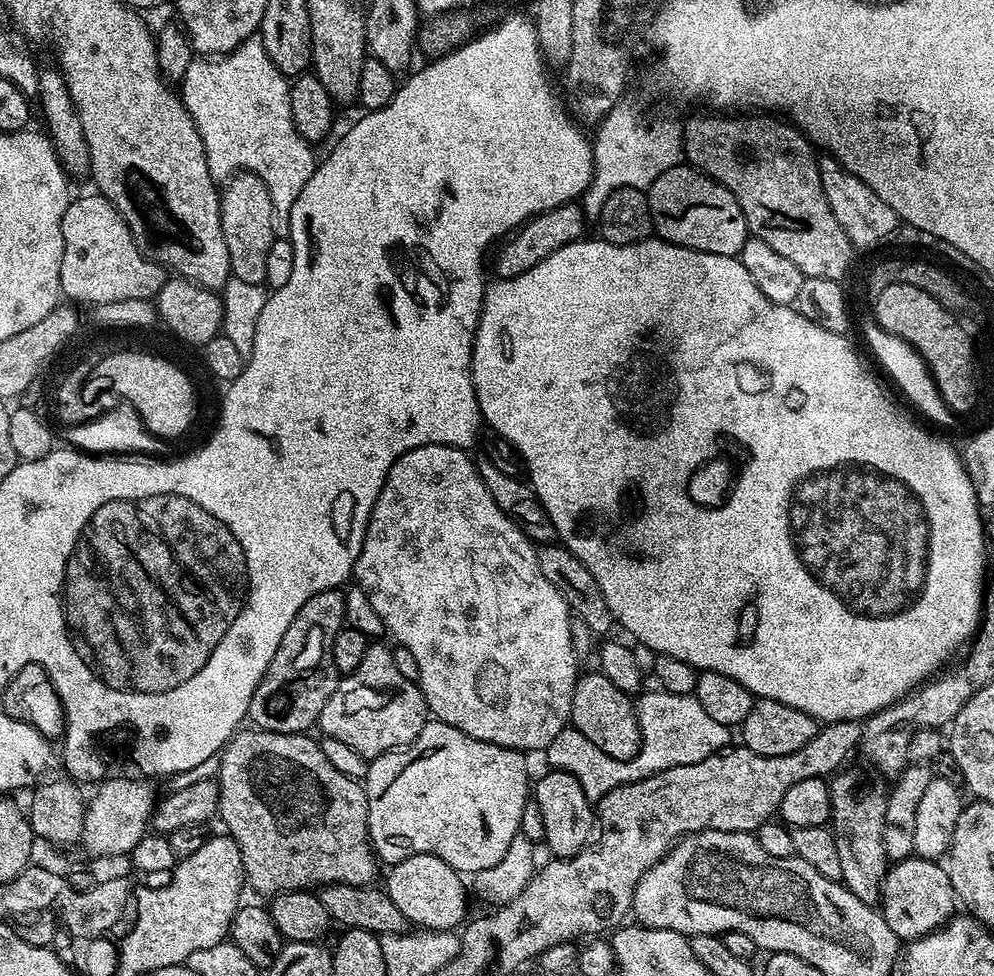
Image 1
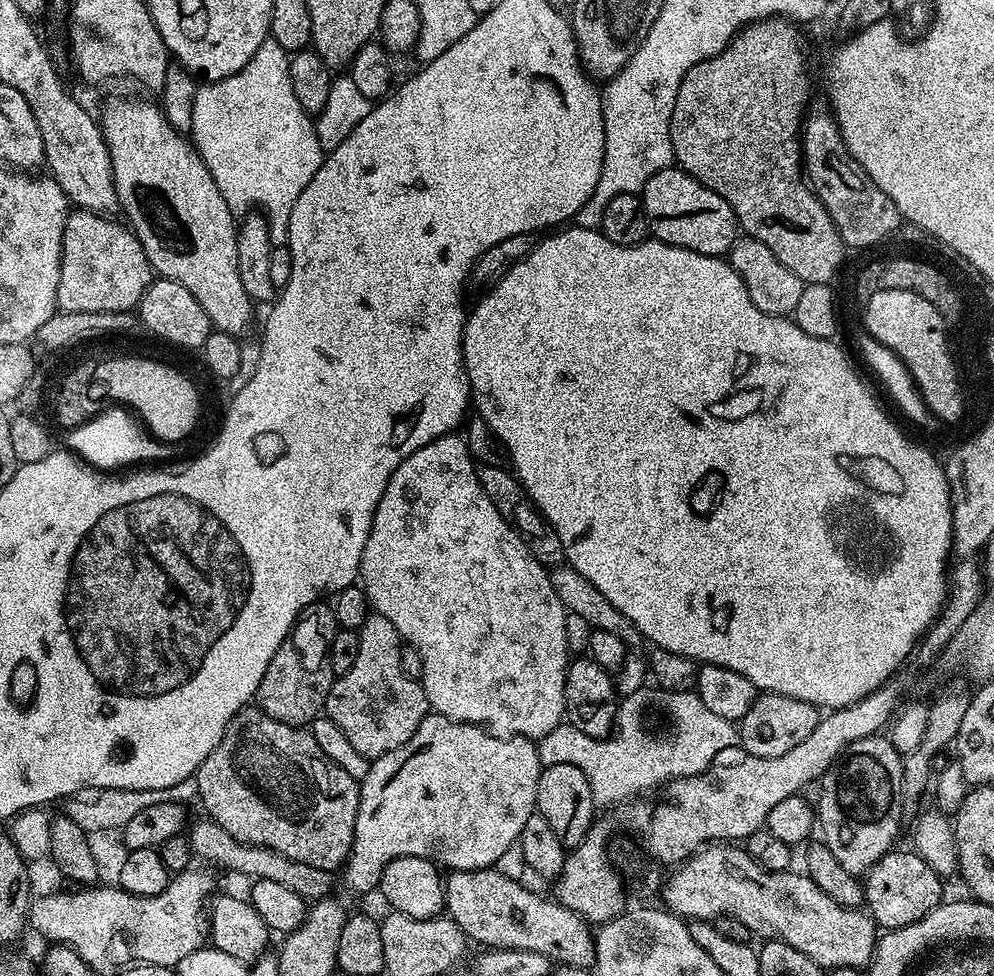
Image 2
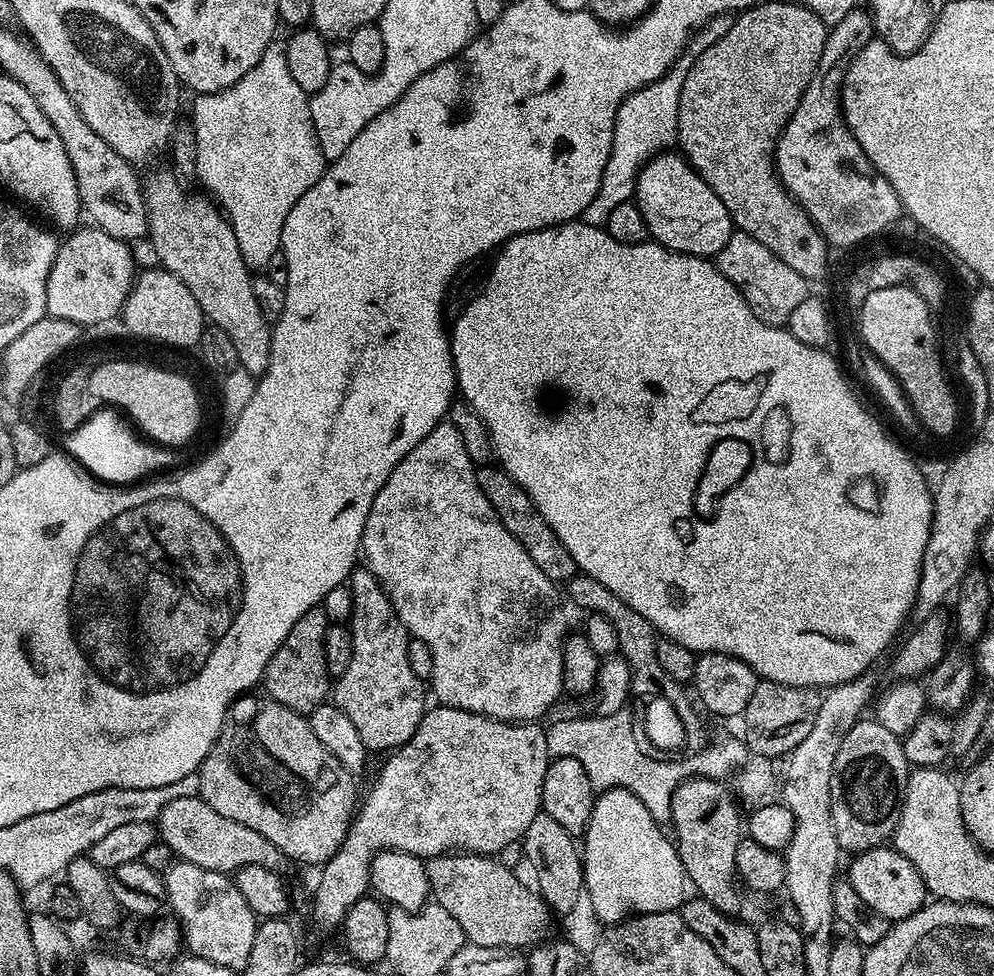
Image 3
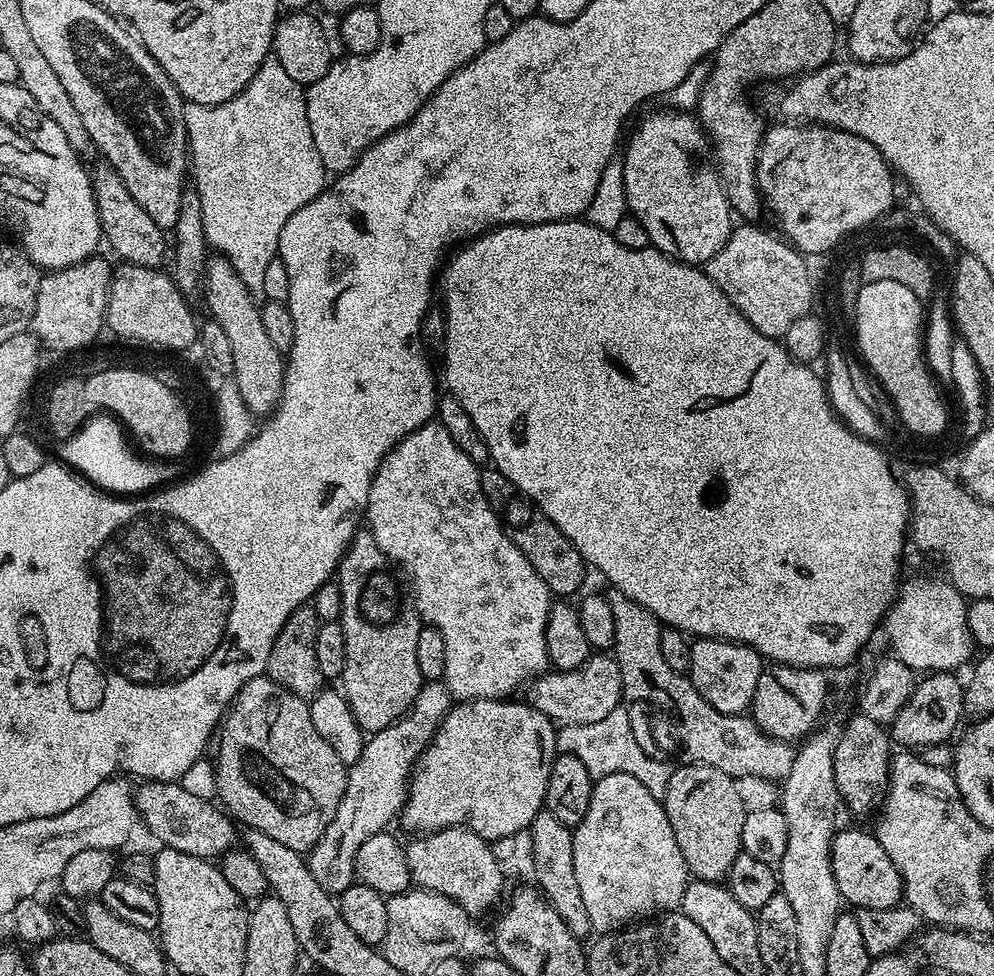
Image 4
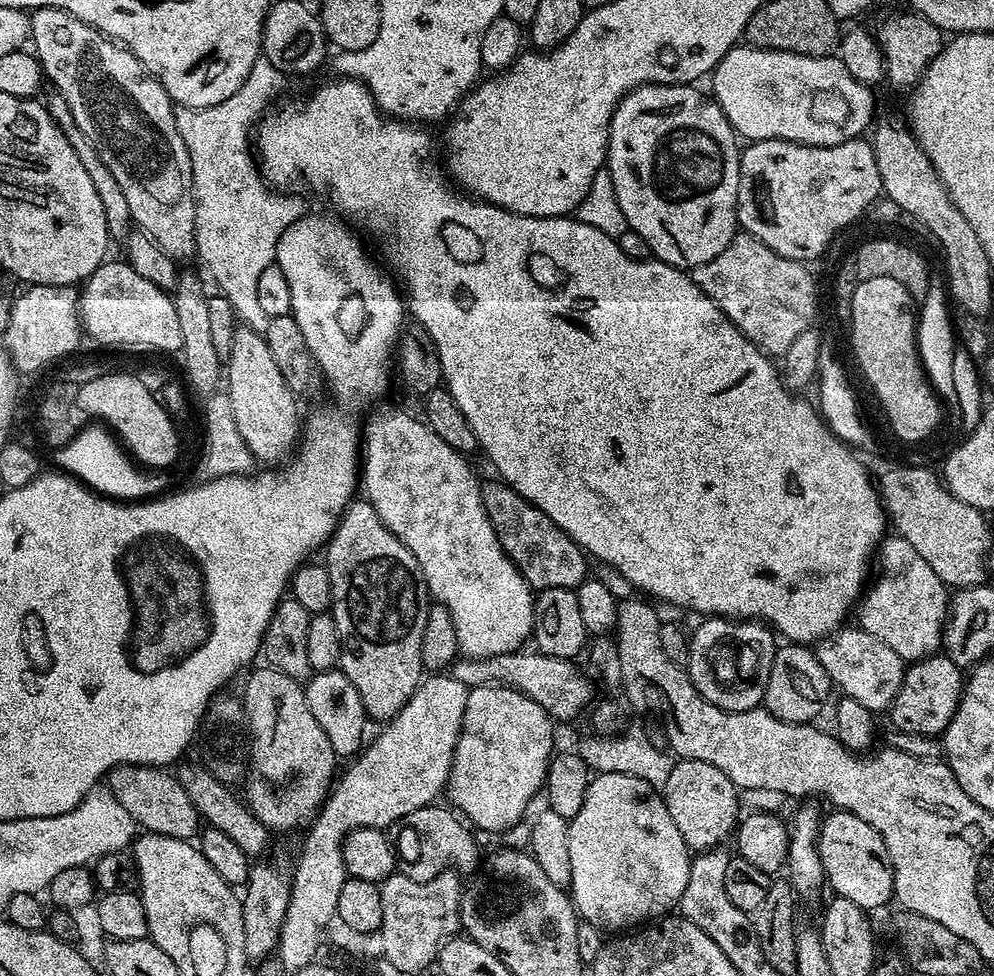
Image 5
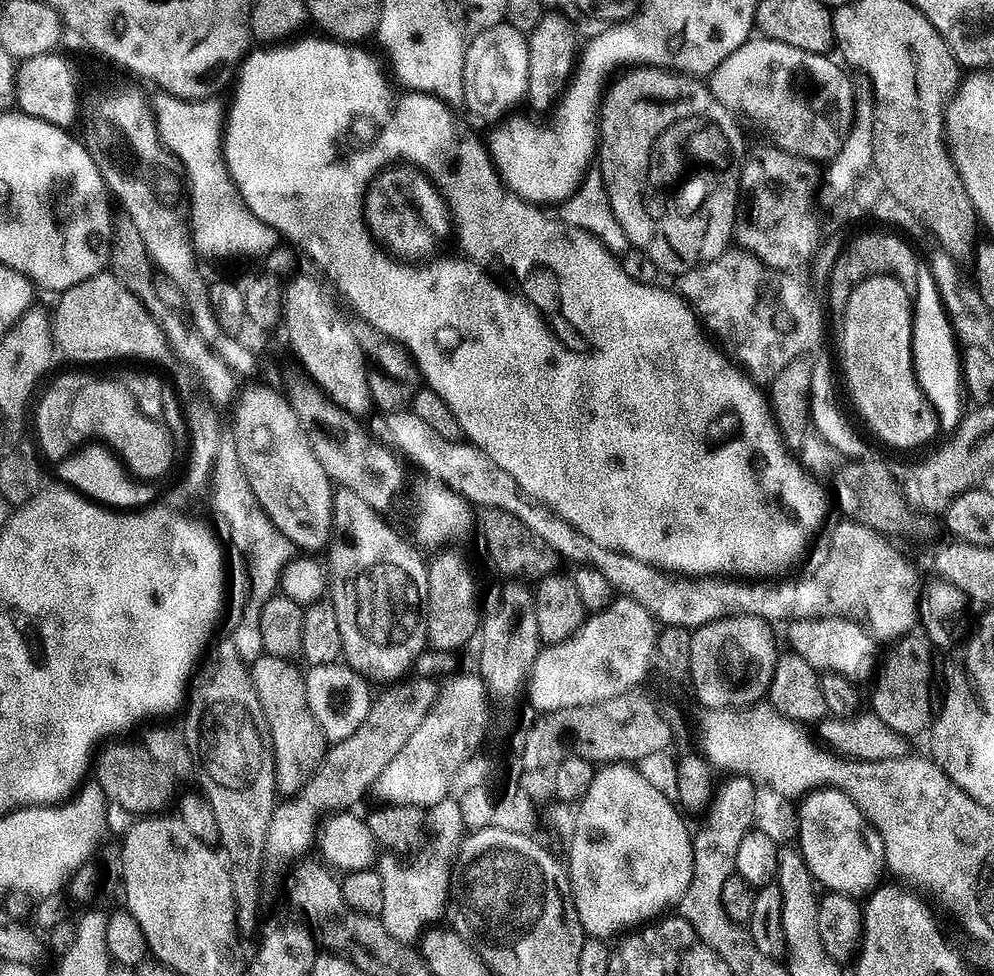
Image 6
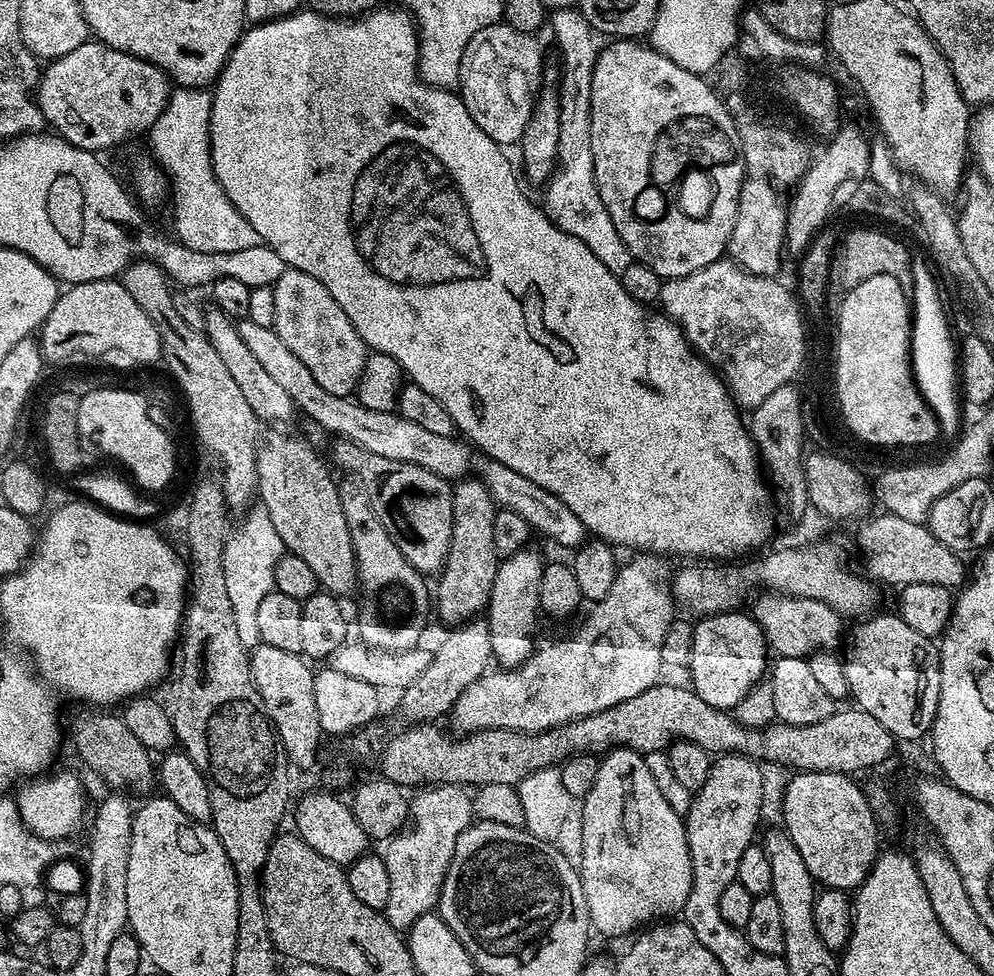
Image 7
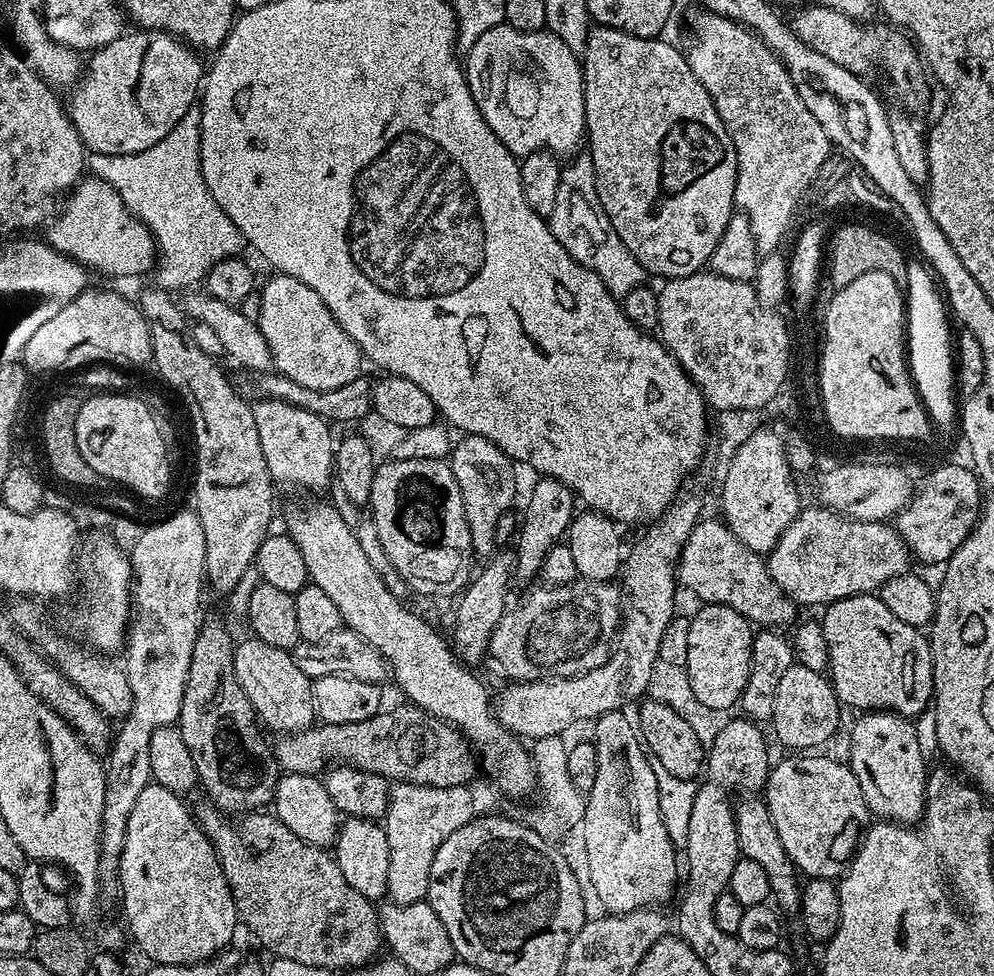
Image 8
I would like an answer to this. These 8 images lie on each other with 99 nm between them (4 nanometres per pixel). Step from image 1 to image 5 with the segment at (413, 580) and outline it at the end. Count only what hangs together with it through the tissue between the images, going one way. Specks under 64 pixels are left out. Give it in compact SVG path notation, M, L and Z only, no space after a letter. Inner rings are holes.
M392 412L389 416L378 417L369 428L366 428L366 435L362 440L362 492L368 503L374 506L378 518L382 518L385 526L404 543L406 550L410 550L410 554L414 554L414 558L418 558L418 566L424 575L429 597L446 610L450 610L450 614L454 618L454 630L458 634L460 656L473 660L485 660L507 652L519 652L525 647L524 639L529 639L532 636L536 602L533 588L528 585L526 578L522 578L522 574L516 569L514 562L510 562L510 558L502 550L502 546L498 542L498 534L494 534L494 526L490 526L490 518L486 518L486 510L482 506L481 481L476 480L471 466L464 460L467 460L465 453L446 446L446 442L442 442L442 438L438 438L438 434L434 434L432 427L423 419L415 420L408 412Z

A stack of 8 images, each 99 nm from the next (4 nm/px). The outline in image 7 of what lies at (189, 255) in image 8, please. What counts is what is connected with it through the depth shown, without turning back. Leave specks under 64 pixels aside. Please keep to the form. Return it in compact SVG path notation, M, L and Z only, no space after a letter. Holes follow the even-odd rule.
M176 86L171 89L162 114L158 114L154 126L147 133L146 139L152 143L153 154L151 153L151 155L170 181L173 228L171 231L174 233L175 239L195 252L201 252L202 250L222 252L250 250L250 246L258 246L262 242L258 230L254 230L254 226L250 226L250 222L246 222L246 218L242 218L242 214L230 202L230 198L226 198L226 194L216 180L216 175L212 169L210 134L208 133L211 113L212 97L205 89Z

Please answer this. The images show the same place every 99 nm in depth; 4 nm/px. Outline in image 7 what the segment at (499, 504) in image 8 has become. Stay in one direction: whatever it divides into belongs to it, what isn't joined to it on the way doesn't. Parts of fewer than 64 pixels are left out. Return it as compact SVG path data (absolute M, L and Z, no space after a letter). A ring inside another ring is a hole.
M465 477L453 487L452 545L448 548L448 557L438 573L440 581L437 582L436 588L434 584L434 612L435 615L436 612L440 615L441 622L448 624L447 626L467 624L468 621L477 619L487 609L498 563L498 557L494 550L494 518L497 511L496 501L477 477Z

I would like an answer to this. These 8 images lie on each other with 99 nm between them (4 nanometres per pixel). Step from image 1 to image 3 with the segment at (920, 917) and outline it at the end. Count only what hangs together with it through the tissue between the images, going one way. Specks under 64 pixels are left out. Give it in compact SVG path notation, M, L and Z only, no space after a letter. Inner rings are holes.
M891 846L871 848L859 853L849 866L846 879L854 886L858 898L870 906L878 915L895 922L914 914L923 908L929 899L928 887L922 882L922 876L905 856Z

